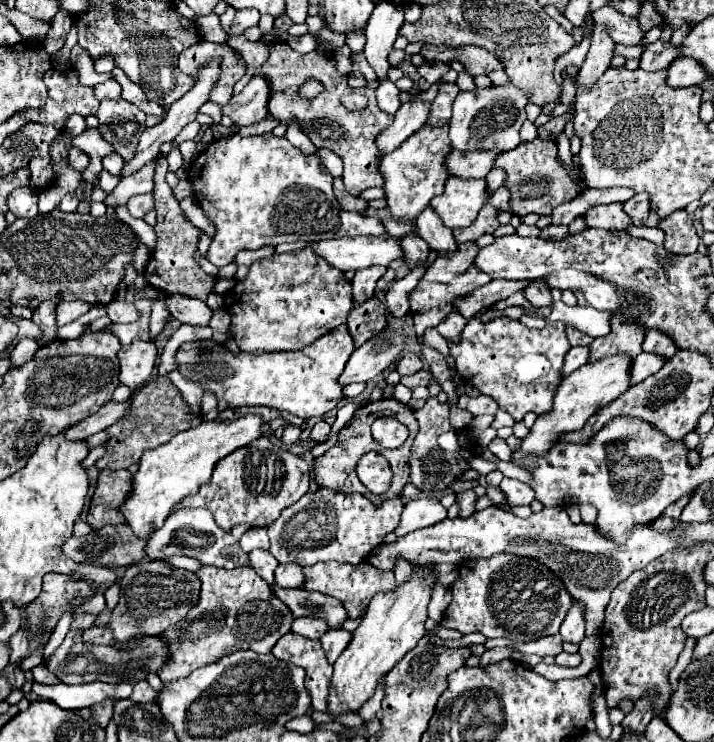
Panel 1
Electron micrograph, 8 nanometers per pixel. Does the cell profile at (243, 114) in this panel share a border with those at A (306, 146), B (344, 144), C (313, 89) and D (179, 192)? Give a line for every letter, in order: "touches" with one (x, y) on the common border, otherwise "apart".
A: apart
B: touches (268, 91)
C: apart
D: apart

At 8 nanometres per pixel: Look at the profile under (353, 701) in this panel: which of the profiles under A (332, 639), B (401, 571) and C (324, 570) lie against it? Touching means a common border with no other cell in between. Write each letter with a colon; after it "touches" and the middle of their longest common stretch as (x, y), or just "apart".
A: touches (344, 649)
B: touches (409, 578)
C: touches (374, 595)

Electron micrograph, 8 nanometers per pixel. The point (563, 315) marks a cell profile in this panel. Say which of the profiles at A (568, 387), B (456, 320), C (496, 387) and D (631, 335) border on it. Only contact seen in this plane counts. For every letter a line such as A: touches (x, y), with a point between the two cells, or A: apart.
A: apart
B: apart
C: touches (557, 321)
D: touches (609, 332)

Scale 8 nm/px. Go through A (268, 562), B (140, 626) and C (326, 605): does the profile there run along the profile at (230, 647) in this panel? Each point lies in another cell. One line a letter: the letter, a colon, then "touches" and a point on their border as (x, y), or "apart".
A: touches (259, 576)
B: touches (192, 607)
C: touches (282, 601)

